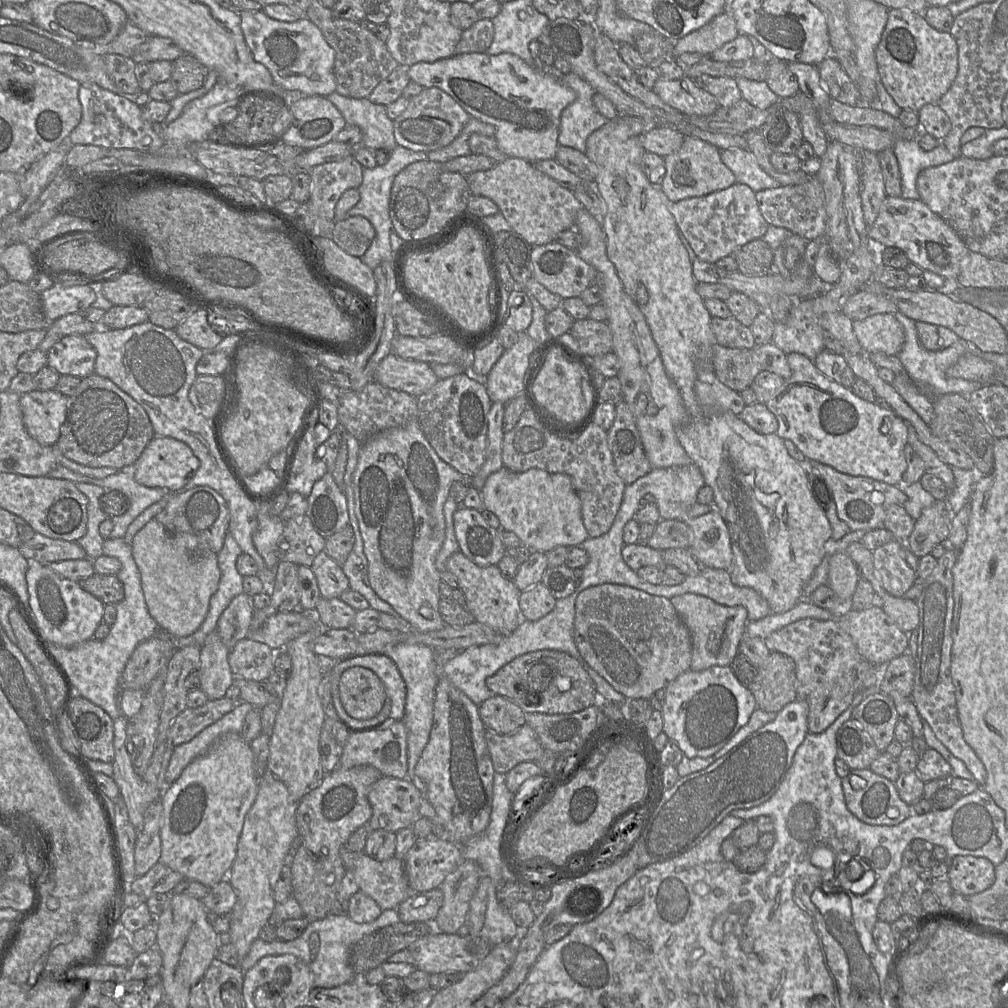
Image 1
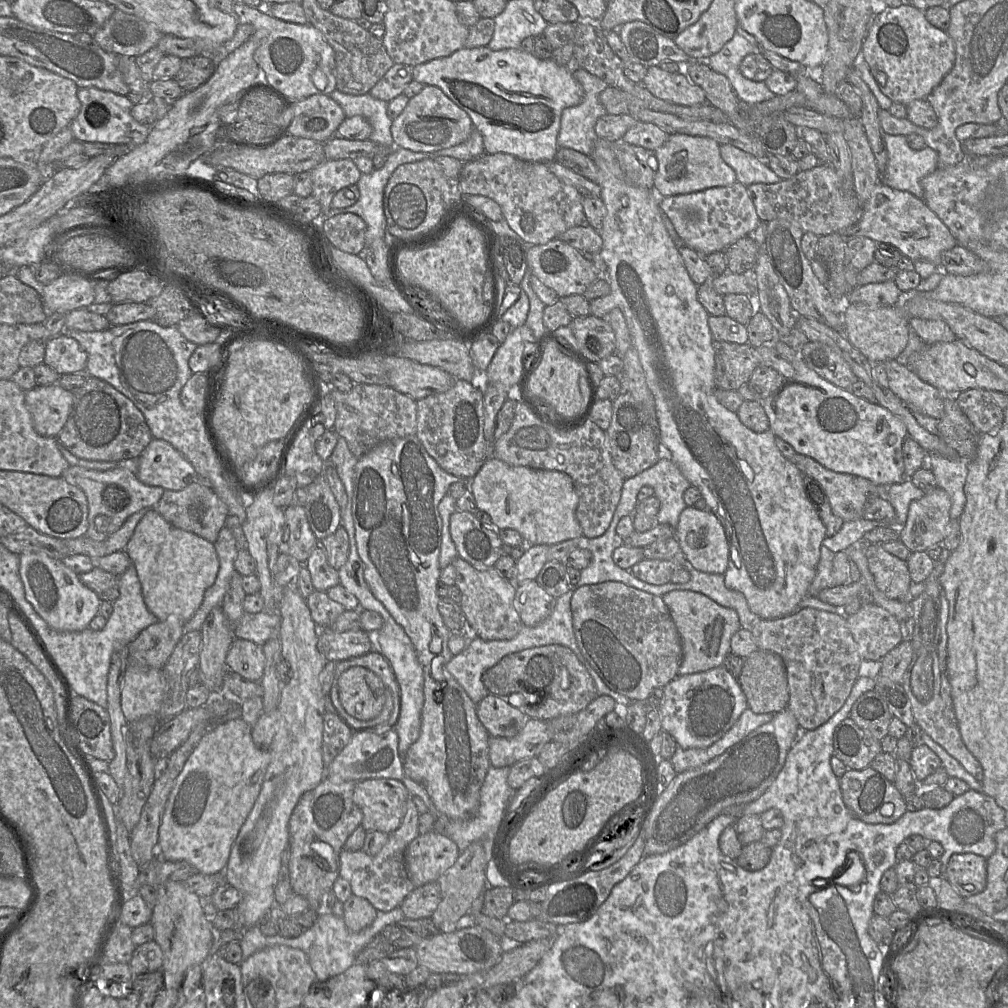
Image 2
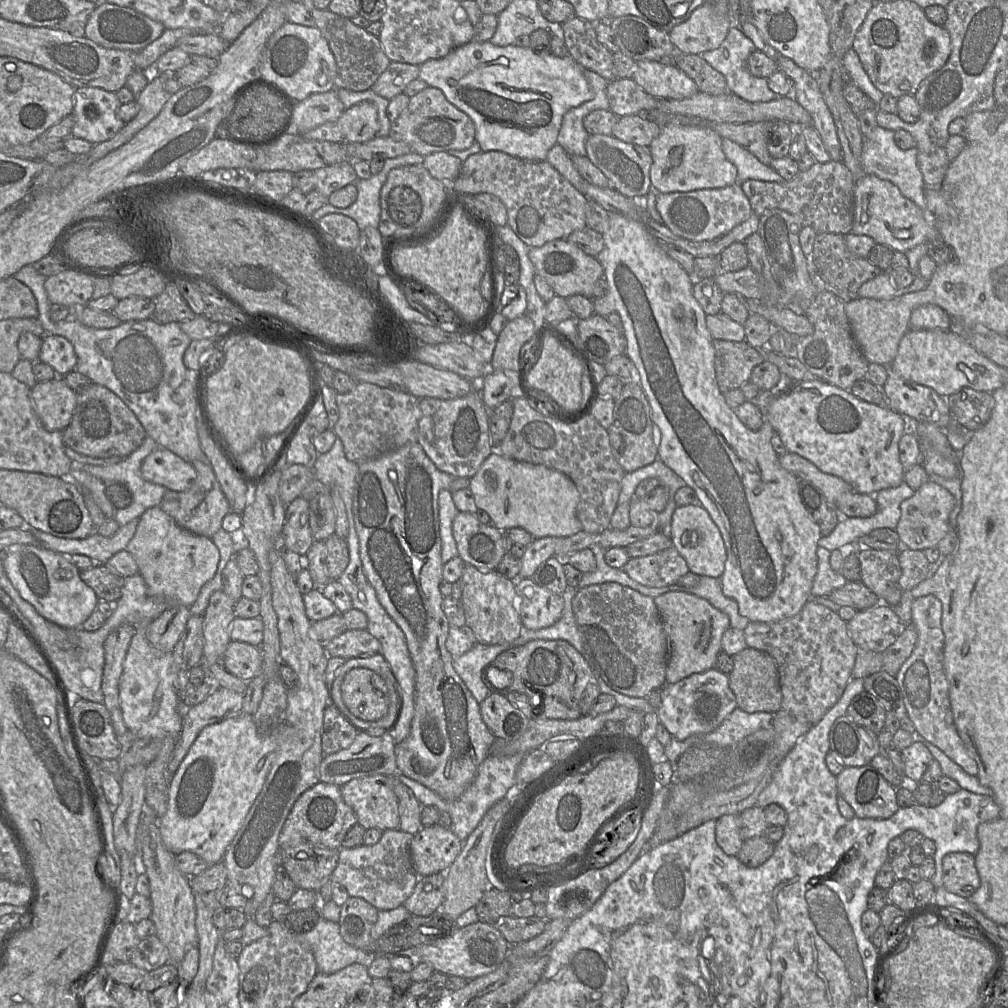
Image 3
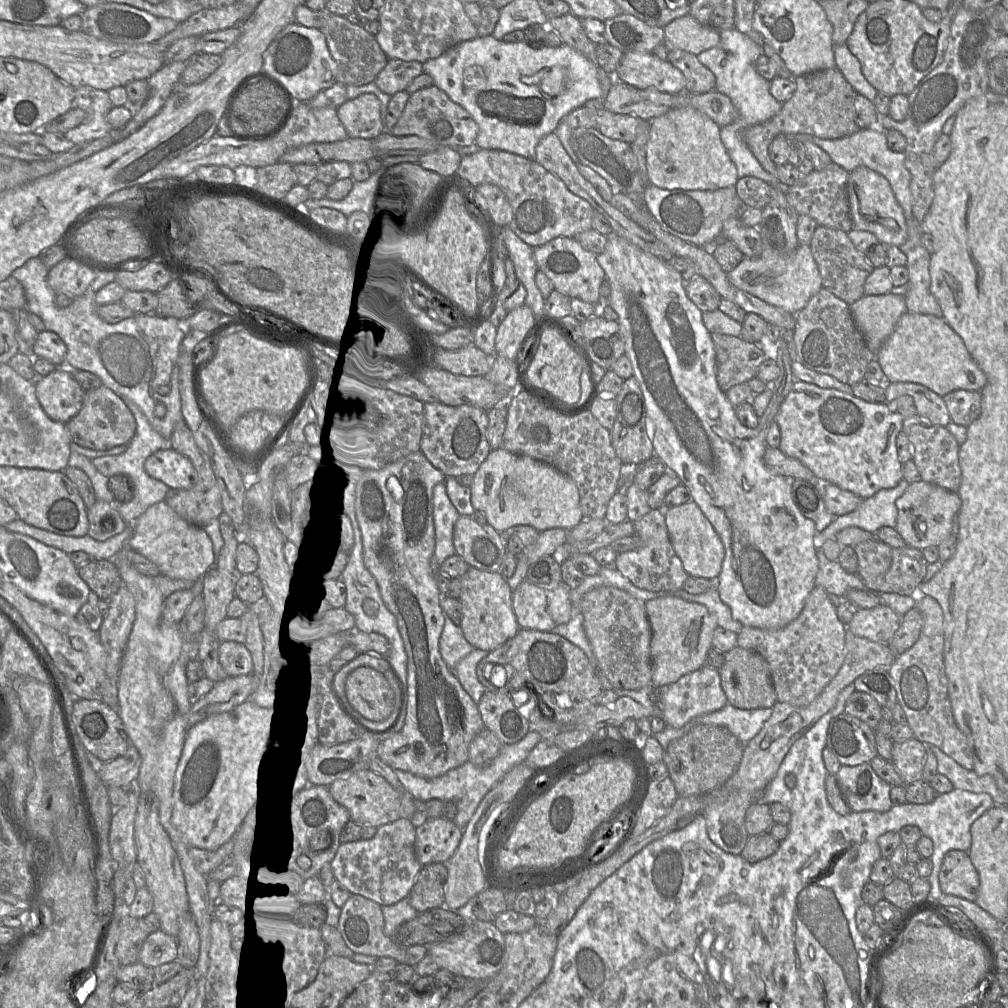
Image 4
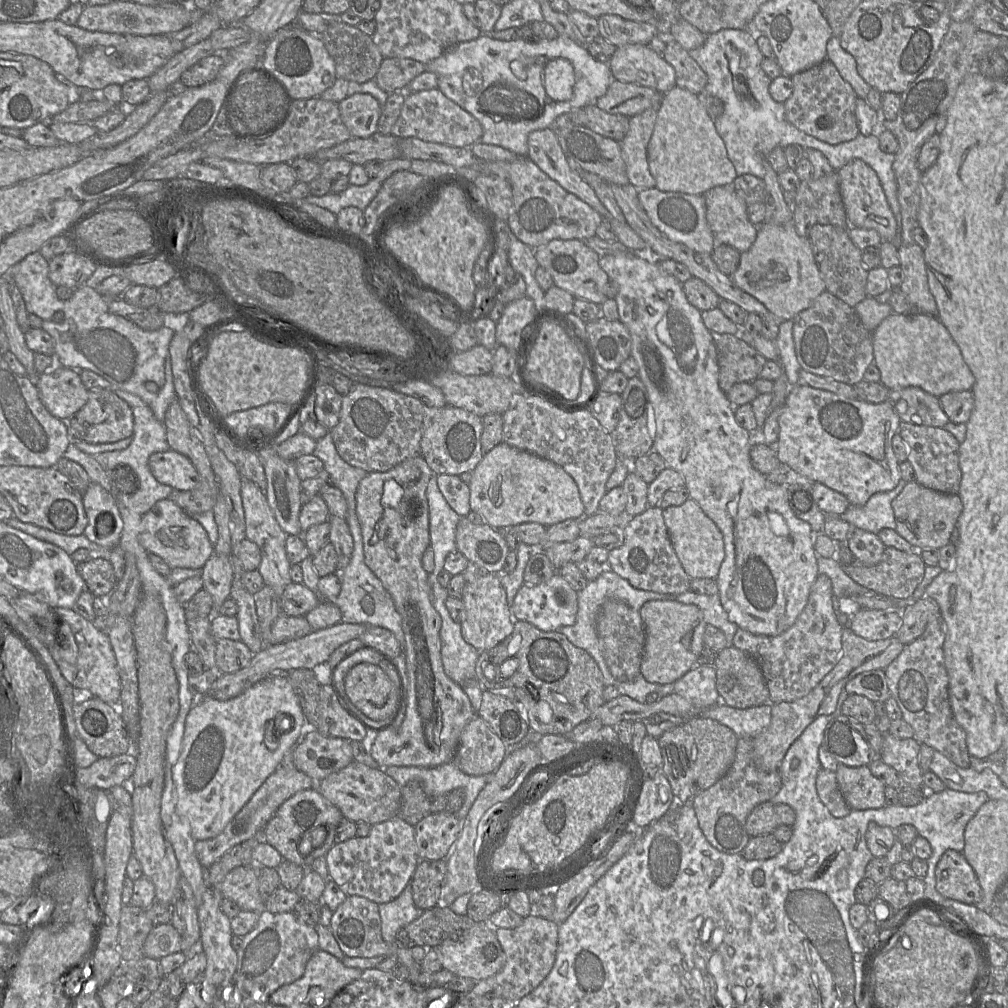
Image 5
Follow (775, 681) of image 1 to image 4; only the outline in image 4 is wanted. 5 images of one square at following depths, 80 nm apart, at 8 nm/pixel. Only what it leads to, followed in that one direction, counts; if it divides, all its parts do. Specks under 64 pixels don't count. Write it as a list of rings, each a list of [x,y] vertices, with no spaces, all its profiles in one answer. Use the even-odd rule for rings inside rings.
[[[734,647],[724,654],[724,664],[718,670],[721,687],[727,697],[728,704],[739,709],[772,708],[777,702],[771,674],[767,661],[758,653]]]

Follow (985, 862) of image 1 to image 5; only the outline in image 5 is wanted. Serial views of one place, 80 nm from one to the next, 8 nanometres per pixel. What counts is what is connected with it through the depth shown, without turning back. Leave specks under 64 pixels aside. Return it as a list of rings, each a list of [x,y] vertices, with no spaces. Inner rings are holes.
[[[946,850],[935,870],[936,890],[945,898],[969,905],[981,901],[977,876],[962,852]]]

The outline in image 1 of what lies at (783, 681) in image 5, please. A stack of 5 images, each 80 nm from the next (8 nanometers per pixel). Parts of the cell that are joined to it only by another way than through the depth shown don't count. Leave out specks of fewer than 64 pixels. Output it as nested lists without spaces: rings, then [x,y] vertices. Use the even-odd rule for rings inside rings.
[[[804,618],[771,633],[764,643],[771,652],[783,653],[794,661],[797,699],[805,701],[809,708],[808,731],[815,734],[825,731],[848,708],[857,692],[856,668],[862,657],[851,636],[839,626],[836,618]]]

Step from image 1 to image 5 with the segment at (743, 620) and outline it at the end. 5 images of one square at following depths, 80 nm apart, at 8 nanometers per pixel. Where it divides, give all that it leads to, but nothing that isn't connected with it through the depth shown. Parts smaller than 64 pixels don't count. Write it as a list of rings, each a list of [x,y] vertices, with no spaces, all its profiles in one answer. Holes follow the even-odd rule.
[[[669,600],[648,601],[639,612],[646,634],[641,675],[651,683],[674,684],[696,666],[707,626],[703,614],[696,605]]]

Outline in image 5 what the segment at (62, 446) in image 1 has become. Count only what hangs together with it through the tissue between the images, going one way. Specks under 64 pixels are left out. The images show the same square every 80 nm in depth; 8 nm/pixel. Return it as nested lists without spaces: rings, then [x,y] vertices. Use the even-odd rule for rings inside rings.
[[[112,389],[89,391],[86,404],[67,421],[67,427],[73,440],[82,440],[92,444],[114,443],[133,435],[134,418],[129,405],[119,398]]]

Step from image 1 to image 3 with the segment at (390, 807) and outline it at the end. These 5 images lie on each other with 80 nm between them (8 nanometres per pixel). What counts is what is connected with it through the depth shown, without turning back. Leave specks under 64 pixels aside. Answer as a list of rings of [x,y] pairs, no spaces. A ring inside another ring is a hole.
[[[374,775],[353,779],[341,786],[341,795],[366,830],[398,829],[399,801],[393,789],[393,778]]]

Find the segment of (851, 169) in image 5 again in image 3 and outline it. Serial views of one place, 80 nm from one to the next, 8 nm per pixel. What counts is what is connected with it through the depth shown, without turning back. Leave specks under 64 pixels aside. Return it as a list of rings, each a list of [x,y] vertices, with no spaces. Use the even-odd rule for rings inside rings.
[[[866,174],[855,181],[852,234],[867,235],[876,243],[902,253],[940,238],[934,216],[904,197],[897,186],[875,175]]]

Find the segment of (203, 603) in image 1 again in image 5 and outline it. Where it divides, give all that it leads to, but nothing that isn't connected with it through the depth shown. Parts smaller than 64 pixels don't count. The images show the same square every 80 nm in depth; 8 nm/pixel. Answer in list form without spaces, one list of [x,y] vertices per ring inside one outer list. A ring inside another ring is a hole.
[[[170,499],[158,501],[142,516],[138,541],[149,554],[159,556],[172,569],[203,569],[215,553],[204,528]]]

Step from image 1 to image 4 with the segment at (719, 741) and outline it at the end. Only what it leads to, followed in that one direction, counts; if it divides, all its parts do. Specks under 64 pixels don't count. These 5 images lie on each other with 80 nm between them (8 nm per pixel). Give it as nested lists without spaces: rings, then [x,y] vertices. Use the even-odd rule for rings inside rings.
[[[703,666],[666,687],[660,703],[656,705],[659,705],[659,714],[667,726],[681,728],[693,718],[717,711],[727,704],[727,697],[721,687],[719,671]]]

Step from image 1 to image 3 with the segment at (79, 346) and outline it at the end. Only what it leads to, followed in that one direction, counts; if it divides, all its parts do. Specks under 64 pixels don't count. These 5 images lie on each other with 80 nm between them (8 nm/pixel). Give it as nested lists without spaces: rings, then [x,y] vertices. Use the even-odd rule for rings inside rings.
[[[46,333],[42,337],[38,360],[50,365],[58,376],[64,376],[75,369],[77,355],[67,338]]]

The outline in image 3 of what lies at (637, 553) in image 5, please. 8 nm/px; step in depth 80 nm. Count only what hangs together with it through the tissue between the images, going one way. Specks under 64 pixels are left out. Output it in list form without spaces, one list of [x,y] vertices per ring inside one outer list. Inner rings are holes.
[[[673,545],[652,555],[632,557],[623,570],[639,584],[657,588],[678,584],[678,580],[690,571]]]

